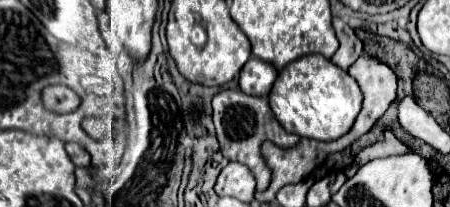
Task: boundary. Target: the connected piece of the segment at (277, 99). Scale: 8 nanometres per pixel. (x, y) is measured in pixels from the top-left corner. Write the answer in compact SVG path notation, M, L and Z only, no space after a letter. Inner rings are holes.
M319 54L287 64L269 94L271 110L281 126L291 134L315 140L337 140L347 134L361 110L361 100L363 94L357 80Z

